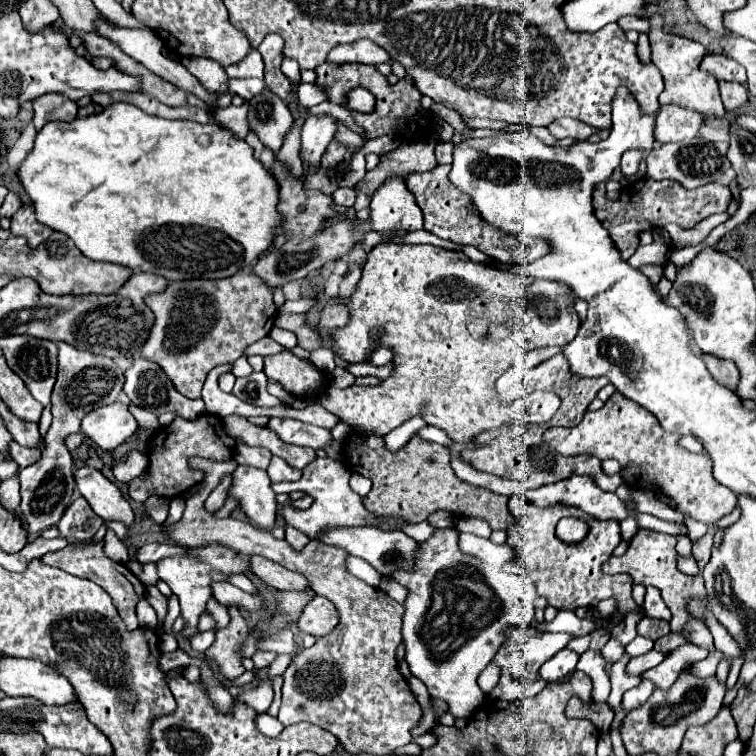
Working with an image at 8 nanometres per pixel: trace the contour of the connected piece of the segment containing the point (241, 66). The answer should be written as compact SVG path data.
M255 49L243 61L239 61L235 65L229 65L225 71L227 71L229 77L237 77L237 79L245 79L245 77L259 77L259 79L263 79L263 59L261 59L261 53Z

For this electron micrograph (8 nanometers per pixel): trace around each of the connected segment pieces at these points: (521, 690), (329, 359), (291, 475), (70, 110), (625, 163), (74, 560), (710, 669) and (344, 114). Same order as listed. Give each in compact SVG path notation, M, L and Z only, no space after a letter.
M501 673L501 679L497 683L497 687L489 693L491 697L495 699L505 699L505 701L515 701L515 699L521 699L521 697L529 697L529 695L535 695L539 693L539 689L543 689L547 683L543 679L537 679L537 681L517 681L517 679L511 679L511 675L507 673Z
M324 345L310 352L310 359L321 371L331 372L336 368L334 355Z
M273 457L271 459L267 473L269 473L269 477L271 477L273 483L279 483L279 481L295 481L295 479L301 477L301 471L295 469L295 467L291 467L281 457Z
M47 93L33 99L33 109L33 125L37 131L41 131L49 121L73 121L77 117L79 105L61 93Z
M625 151L621 157L621 173L623 173L625 177L635 175L641 157L643 157L643 151Z
M103 541L99 543L87 543L87 545L67 545L65 549L61 551L55 551L55 553L47 553L41 557L47 565L53 565L53 567L59 567L71 575L77 575L77 577L83 577L83 579L89 579L93 583L97 583L99 587L103 587L109 597L113 599L113 605L119 609L119 615L123 617L127 629L137 629L139 623L137 623L137 613L135 613L135 605L139 603L139 599L143 597L143 583L141 583L141 595L137 593L137 589L133 587L131 583L131 571L117 563L117 561L111 561L105 553L103 553Z
M715 651L715 653L711 653L707 659L703 659L703 661L699 661L699 663L693 663L691 671L699 673L699 677L709 677L709 675L715 673L717 663L719 663L721 659L723 659L723 653L721 653L721 651Z
M325 101L317 105L317 107L313 107L313 109L308 109L307 111L307 117L318 114L329 114L343 121L347 127L366 140L364 130L354 122L349 110L331 103L331 101Z

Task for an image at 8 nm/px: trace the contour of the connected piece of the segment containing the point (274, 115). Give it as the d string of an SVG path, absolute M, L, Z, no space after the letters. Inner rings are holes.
M265 87L261 95L255 95L249 101L247 117L249 117L249 127L257 131L259 139L277 153L293 123L291 111L287 109L285 101Z

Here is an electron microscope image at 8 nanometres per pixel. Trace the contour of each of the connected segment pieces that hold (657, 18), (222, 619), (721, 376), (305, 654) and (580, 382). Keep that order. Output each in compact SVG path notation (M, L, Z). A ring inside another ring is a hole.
M659 13L651 15L649 43L651 43L651 61L657 65L657 69L663 73L663 79L665 79L665 91L659 95L659 103L663 103L663 105L673 103L673 105L679 105L685 109L695 109L707 117L725 115L725 107L721 103L715 77L711 73L705 73L699 69L699 65L705 57L705 47L701 43L695 43L681 35L665 33L663 19Z
M211 599L209 603L207 603L207 611L215 617L215 621L217 621L217 627L215 629L223 629L223 627L227 627L229 623L231 623L231 615L227 613L227 609L223 607L223 605L219 605L215 599Z
M703 355L703 361L705 361L707 369L713 373L715 381L719 381L721 385L727 385L729 389L737 387L739 371L737 371L733 361L723 361L723 359L717 359L713 355Z
M203 491L187 499L183 517L175 525L161 529L167 541L179 547L221 543L245 555L267 557L291 571L305 573L311 589L333 601L339 609L341 619L333 633L317 639L313 647L303 649L283 673L283 705L277 719L283 725L299 721L319 725L331 731L351 755L387 755L407 745L411 741L411 729L419 725L423 711L407 679L397 669L395 649L403 641L403 605L381 589L351 575L345 565L349 555L345 549L313 539L303 551L293 551L287 541L279 541L269 531L247 521L215 517L215 513L203 507L203 501Z
M555 355L555 361L563 361L561 375L555 375L555 393L561 397L561 407L549 423L543 423L543 433L549 427L573 427L579 425L587 405L597 397L599 389L607 385L607 377L575 377L567 371L567 359Z

